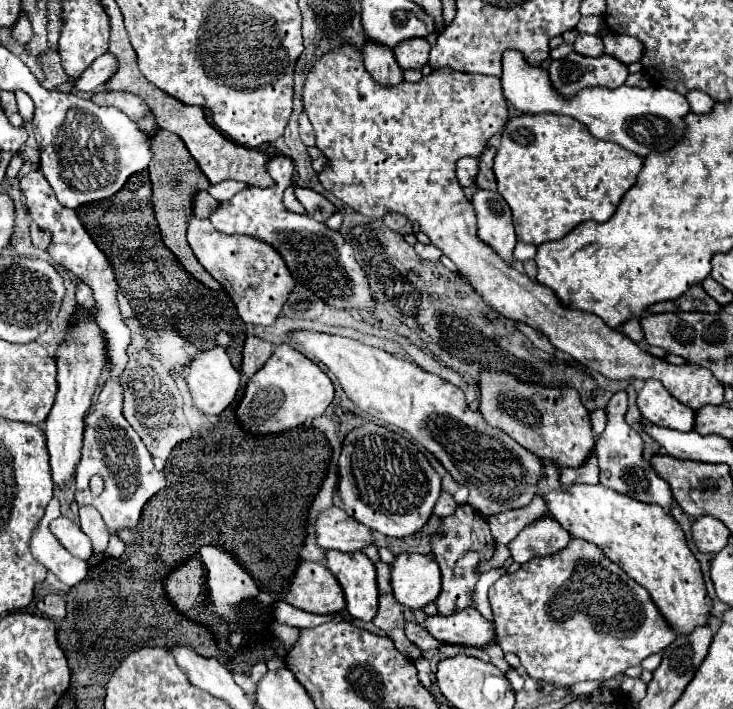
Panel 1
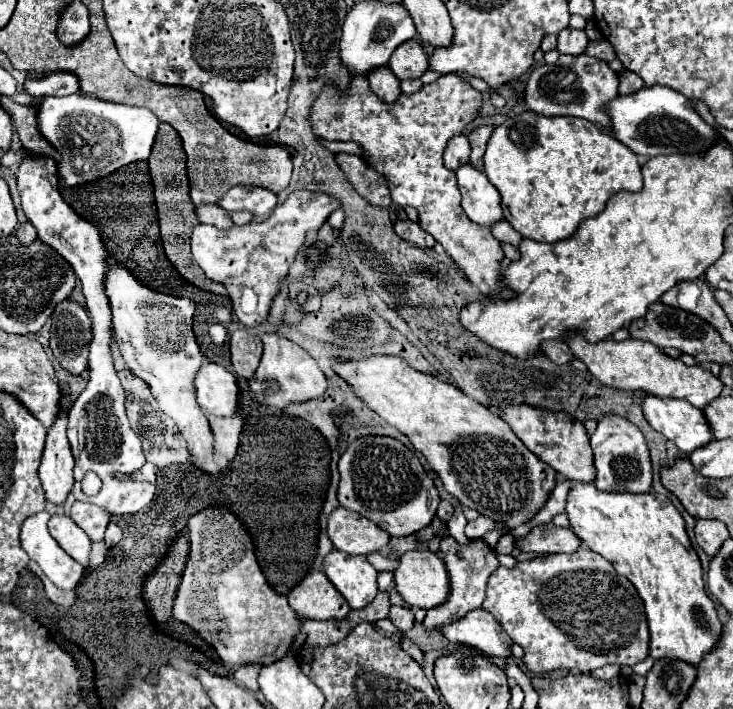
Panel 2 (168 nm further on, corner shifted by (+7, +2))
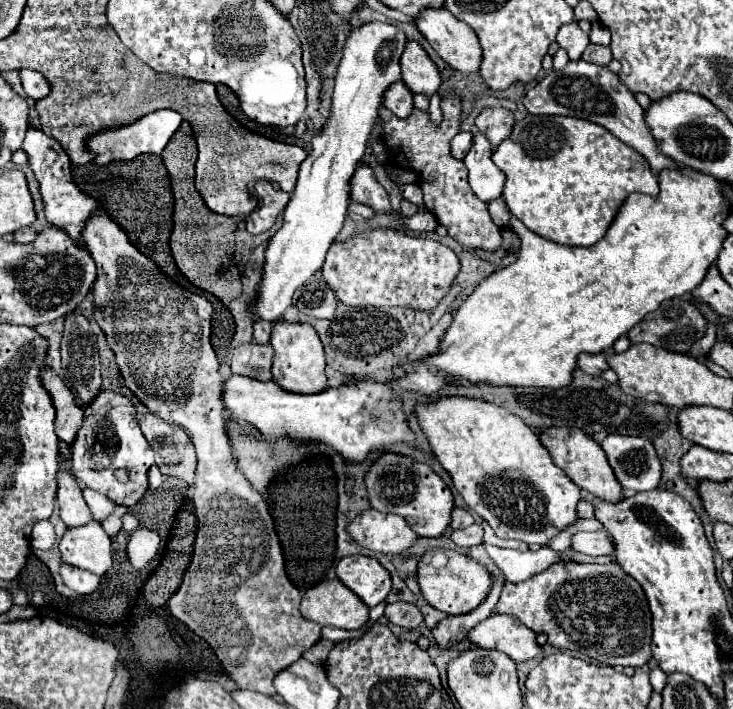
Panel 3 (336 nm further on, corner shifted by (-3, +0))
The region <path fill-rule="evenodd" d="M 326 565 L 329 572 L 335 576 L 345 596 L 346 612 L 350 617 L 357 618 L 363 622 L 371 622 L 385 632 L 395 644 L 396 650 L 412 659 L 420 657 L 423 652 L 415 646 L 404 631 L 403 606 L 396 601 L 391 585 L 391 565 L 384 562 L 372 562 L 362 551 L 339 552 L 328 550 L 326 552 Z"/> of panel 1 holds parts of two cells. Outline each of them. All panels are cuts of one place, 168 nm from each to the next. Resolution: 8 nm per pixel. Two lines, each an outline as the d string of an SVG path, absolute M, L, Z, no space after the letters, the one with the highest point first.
M328 550L325 559L329 572L332 572L343 590L346 612L352 619L371 622L379 606L375 562L362 551Z
M375 562L377 571L377 585L379 588L378 613L373 616L372 623L385 632L395 644L396 650L412 659L420 657L423 652L415 646L404 631L403 606L396 601L391 585L391 565L384 562Z

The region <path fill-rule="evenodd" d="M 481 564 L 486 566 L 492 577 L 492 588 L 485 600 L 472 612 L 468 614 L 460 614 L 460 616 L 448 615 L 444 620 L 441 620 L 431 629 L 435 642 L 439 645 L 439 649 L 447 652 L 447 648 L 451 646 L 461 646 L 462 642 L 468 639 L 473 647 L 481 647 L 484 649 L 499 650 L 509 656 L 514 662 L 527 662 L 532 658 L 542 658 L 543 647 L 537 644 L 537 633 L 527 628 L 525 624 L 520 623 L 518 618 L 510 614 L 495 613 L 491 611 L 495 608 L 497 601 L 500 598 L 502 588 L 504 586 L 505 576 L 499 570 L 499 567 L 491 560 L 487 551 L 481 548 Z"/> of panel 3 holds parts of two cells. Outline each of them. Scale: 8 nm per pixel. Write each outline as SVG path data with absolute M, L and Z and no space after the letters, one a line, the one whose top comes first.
M481 548L481 564L486 566L492 577L492 588L487 598L476 610L472 610L468 614L460 614L460 616L448 615L431 629L435 642L437 642L439 649L442 649L444 653L447 652L447 648L451 648L455 644L458 644L457 647L461 646L462 642L467 639L467 634L476 624L492 616L491 611L495 608L500 598L504 582L506 581L505 576L487 555L487 551L484 548Z
M495 613L485 618L467 634L473 647L499 650L514 662L542 658L543 647L537 644L537 633L510 614Z

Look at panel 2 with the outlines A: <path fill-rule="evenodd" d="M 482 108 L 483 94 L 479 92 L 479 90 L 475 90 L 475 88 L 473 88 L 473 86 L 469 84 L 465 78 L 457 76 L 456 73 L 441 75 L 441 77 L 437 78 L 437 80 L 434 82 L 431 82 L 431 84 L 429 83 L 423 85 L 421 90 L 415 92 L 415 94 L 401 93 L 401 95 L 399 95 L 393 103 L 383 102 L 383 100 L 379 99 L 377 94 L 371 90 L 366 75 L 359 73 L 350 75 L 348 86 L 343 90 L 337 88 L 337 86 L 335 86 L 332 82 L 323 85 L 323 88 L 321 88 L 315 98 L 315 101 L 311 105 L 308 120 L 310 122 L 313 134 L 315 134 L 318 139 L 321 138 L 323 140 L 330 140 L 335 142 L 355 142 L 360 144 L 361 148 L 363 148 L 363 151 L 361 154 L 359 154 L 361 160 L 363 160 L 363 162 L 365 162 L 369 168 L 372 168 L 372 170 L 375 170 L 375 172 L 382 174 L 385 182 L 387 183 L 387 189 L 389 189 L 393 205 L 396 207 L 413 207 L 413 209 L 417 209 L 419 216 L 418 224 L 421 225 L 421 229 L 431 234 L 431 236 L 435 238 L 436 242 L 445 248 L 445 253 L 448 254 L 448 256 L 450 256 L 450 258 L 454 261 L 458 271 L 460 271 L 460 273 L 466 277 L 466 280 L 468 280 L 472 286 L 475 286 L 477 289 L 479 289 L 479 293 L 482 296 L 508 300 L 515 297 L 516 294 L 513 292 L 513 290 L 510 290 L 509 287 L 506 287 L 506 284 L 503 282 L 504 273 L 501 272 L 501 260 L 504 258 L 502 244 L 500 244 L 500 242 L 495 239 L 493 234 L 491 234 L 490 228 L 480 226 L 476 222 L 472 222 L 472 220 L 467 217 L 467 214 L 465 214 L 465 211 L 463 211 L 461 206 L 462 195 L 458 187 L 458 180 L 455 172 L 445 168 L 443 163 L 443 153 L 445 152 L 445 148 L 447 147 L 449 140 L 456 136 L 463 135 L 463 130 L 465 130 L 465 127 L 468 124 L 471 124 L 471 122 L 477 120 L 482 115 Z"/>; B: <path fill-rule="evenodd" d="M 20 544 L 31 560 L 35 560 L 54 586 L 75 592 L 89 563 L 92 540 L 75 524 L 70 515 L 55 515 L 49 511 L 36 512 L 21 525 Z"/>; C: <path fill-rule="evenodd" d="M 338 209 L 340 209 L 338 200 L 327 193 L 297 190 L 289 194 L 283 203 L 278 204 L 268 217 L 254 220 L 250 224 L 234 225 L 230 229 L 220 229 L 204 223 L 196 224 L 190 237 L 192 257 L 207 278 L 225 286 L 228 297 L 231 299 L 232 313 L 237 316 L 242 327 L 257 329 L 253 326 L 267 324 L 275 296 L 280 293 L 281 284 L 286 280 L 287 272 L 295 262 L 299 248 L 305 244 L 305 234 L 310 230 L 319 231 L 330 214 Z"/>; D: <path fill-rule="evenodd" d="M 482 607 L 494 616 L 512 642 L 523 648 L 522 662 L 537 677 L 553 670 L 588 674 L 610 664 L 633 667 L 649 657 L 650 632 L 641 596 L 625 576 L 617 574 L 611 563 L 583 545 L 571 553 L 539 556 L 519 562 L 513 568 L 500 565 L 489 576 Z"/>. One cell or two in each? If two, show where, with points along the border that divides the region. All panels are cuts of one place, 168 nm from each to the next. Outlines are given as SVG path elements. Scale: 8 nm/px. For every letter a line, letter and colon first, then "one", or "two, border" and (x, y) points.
A: one
B: two, border (52, 514), (47, 523), (50, 535), (76, 561), (86, 568)
C: one
D: one

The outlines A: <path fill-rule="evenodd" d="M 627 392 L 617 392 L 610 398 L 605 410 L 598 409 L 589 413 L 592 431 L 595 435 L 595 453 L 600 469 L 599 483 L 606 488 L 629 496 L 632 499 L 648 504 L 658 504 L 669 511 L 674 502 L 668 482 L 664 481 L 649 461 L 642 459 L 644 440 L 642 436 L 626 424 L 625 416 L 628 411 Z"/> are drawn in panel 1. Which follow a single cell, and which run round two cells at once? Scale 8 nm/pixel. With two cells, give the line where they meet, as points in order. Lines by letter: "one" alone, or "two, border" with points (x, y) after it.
A: two, border (605, 410), (605, 425), (595, 435)

